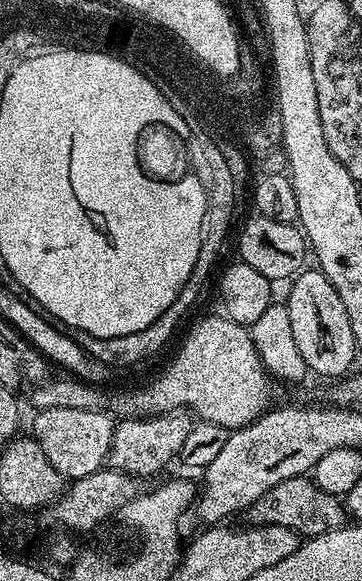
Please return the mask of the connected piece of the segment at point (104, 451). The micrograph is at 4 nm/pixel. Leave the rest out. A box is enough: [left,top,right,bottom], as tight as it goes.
[32,407,115,482]

